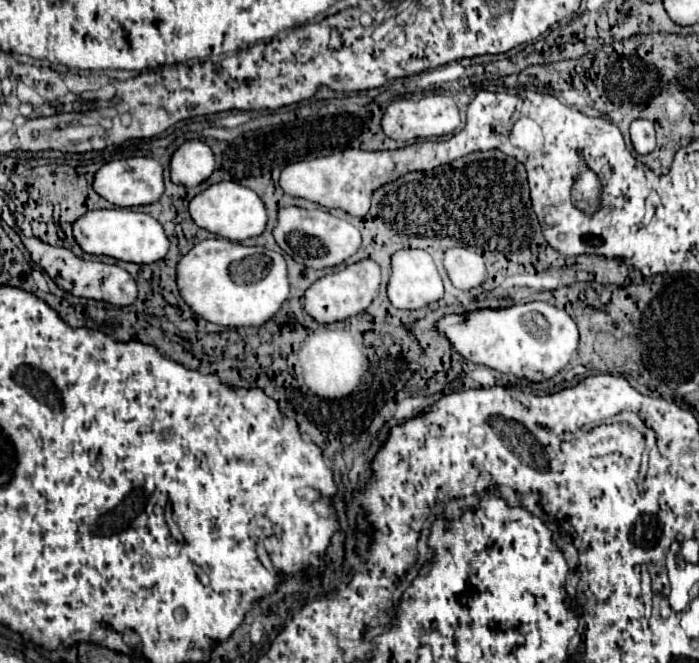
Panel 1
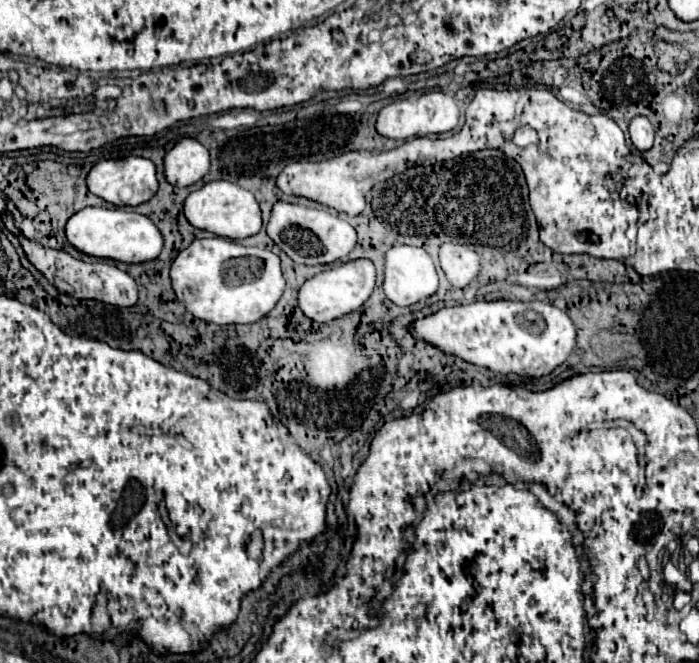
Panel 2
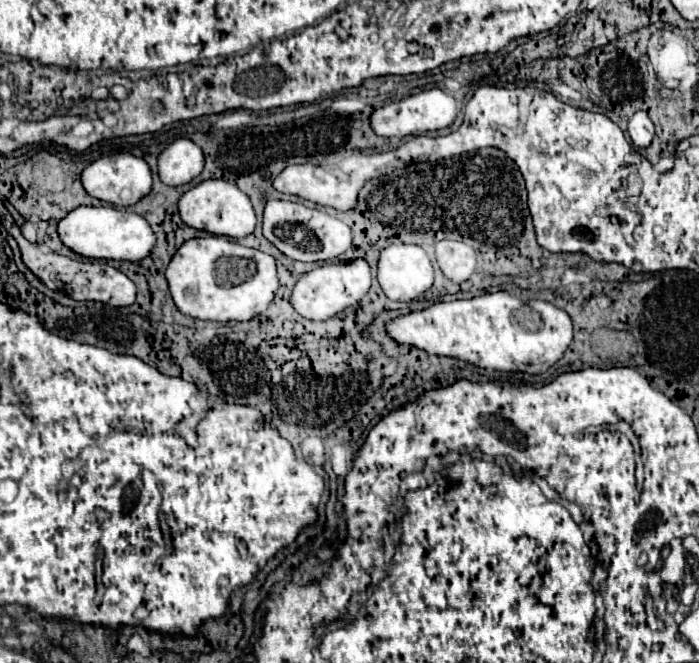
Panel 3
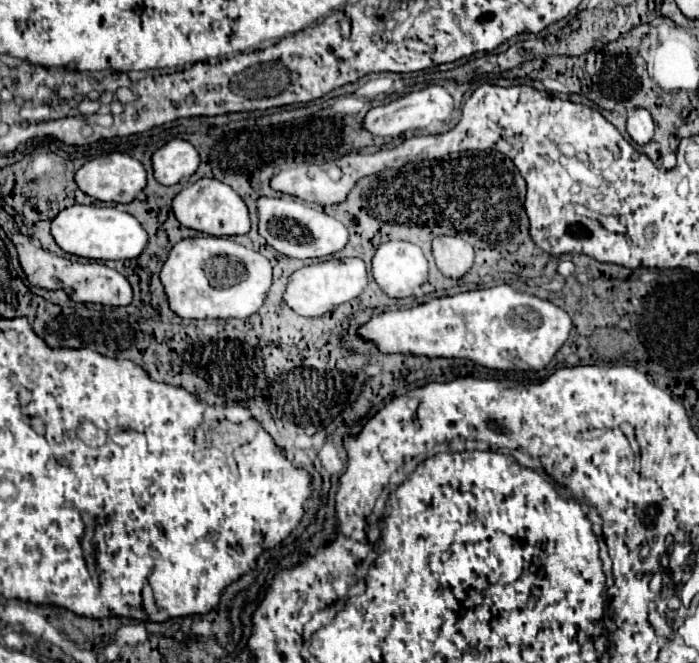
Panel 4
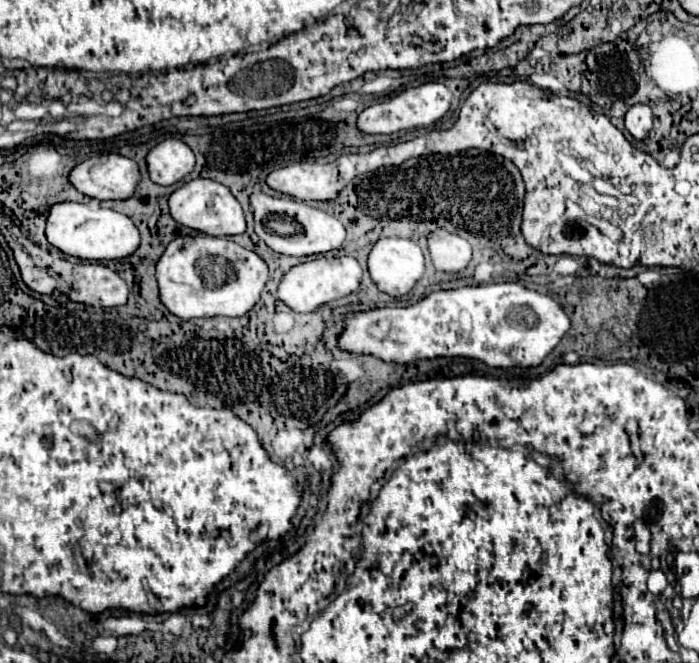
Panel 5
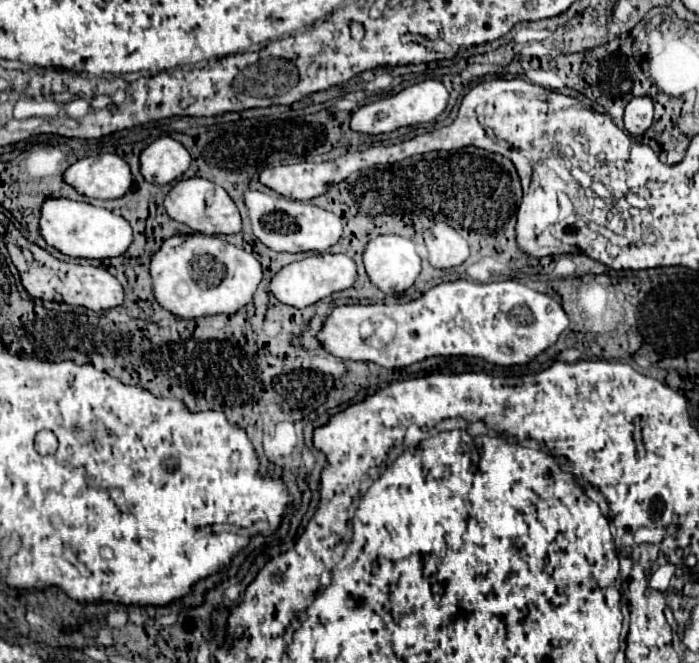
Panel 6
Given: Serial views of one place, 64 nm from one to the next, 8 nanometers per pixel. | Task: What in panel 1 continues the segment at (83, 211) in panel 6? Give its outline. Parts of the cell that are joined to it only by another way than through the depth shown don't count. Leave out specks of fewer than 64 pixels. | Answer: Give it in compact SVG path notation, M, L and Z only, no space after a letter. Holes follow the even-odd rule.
M130 208L88 210L72 224L72 234L84 252L94 256L110 256L124 262L150 264L164 258L168 252L168 238L162 226L150 214L140 214Z

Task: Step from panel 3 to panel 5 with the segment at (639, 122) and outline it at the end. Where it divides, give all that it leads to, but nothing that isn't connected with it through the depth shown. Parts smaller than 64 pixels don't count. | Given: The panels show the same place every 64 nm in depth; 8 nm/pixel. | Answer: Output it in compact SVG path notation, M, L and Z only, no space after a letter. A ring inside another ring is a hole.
M634 104L626 112L626 130L642 140L652 130L652 108L648 104Z

